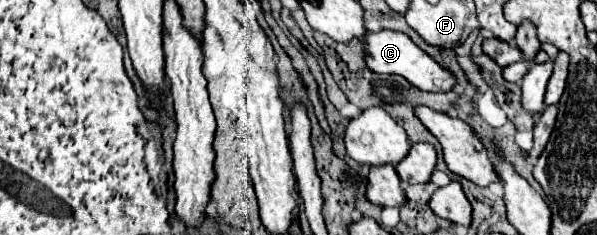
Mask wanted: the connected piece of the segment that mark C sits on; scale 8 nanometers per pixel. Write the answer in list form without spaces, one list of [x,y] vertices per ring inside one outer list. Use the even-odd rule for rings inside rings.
[[[377,31],[377,33],[365,33],[363,37],[363,53],[367,67],[373,73],[379,75],[401,75],[411,85],[415,85],[421,91],[451,91],[455,87],[455,77],[443,69],[439,63],[435,63],[427,53],[423,53],[407,35],[397,31]]]

